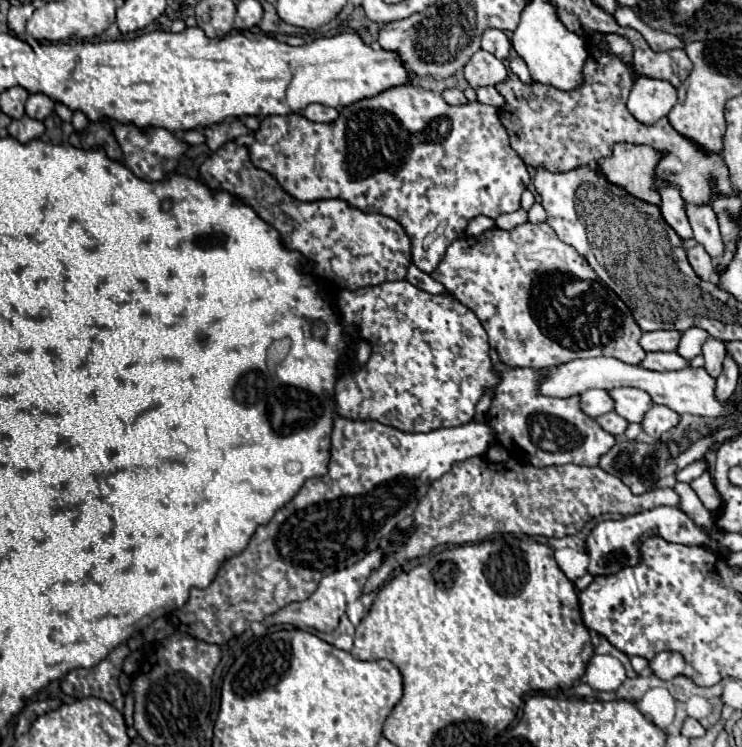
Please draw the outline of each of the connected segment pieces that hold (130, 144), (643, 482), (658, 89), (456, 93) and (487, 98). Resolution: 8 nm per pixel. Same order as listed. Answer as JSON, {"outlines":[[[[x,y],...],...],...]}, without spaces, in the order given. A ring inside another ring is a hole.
{"outlines":[[[[113,123],[113,133],[121,145],[121,151],[125,155],[127,167],[141,179],[145,181],[161,181],[165,175],[175,171],[179,157],[185,153],[187,143],[181,141],[175,133],[161,129],[161,127],[149,127],[149,129],[139,129],[133,123]]],[[[617,443],[609,453],[601,457],[599,467],[619,477],[635,495],[643,495],[655,489],[659,473],[669,459],[667,443]]],[[[645,75],[633,77],[633,89],[627,101],[629,113],[645,125],[665,117],[677,103],[677,91],[671,83]]],[[[445,89],[445,91],[441,91],[441,97],[443,97],[449,105],[463,105],[463,103],[467,103],[463,91],[459,91],[459,89]]],[[[479,87],[477,89],[477,101],[493,105],[497,109],[501,109],[501,105],[505,105],[505,99],[501,97],[501,93],[495,87]]]]}

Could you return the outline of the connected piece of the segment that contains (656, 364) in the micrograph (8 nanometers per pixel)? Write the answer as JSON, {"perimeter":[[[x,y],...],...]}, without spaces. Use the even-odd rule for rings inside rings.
{"perimeter":[[[647,353],[641,367],[653,371],[675,371],[689,367],[689,361],[685,361],[679,353]]]}

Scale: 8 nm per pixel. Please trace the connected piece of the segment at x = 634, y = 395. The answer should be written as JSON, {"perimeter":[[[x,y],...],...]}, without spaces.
{"perimeter":[[[621,387],[621,389],[613,389],[609,393],[615,399],[615,411],[631,423],[639,423],[641,417],[645,417],[645,413],[655,405],[653,399],[649,397],[649,393],[645,393],[643,389]]]}

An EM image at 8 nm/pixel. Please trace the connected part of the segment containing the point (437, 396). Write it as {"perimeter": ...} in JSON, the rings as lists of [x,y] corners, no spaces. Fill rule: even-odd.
{"perimeter":[[[409,281],[381,283],[369,289],[341,291],[337,307],[345,331],[371,343],[373,353],[359,371],[343,371],[335,387],[335,411],[347,419],[371,419],[399,431],[423,433],[439,427],[457,427],[473,421],[475,405],[487,387],[499,383],[499,375],[491,369],[489,341],[479,319],[471,309],[449,295],[431,295],[417,289]]]}

